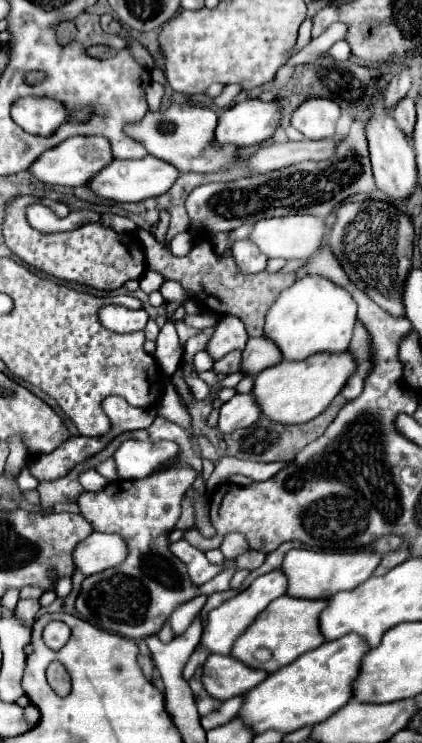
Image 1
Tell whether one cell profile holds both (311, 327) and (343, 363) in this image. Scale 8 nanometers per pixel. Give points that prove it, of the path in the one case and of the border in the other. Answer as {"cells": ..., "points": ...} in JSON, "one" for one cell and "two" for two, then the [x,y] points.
{"cells":"two","points":[[282,360],[298,362],[299,360],[309,359],[309,356],[320,354],[337,355],[339,352],[347,351]]}

